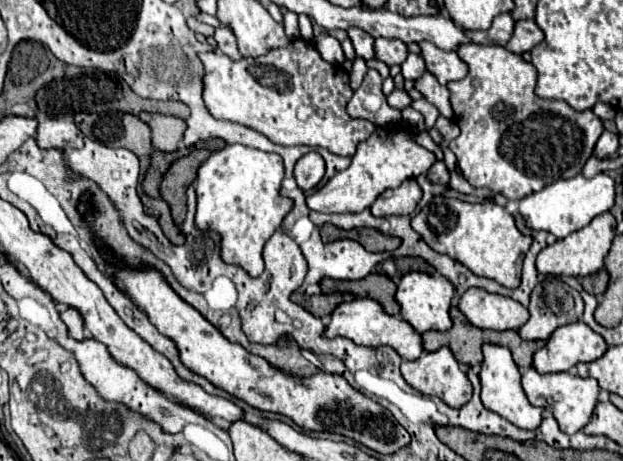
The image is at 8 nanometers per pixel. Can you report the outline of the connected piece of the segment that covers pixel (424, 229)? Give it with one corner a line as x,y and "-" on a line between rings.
433,197
413,219
411,227
423,237
423,241
437,253
449,255
451,259
465,265
479,277
493,279
509,289
521,283
521,263
529,251
533,239
523,235
511,213
497,203
467,203
449,197

